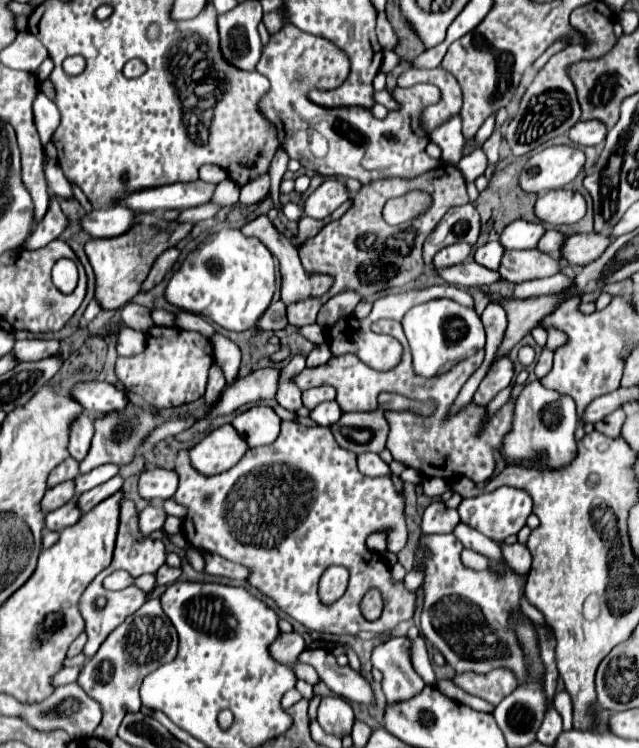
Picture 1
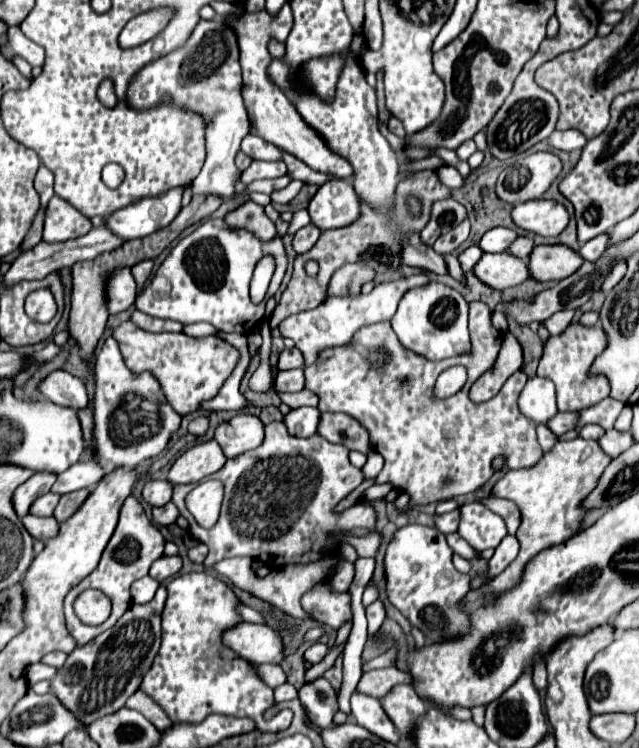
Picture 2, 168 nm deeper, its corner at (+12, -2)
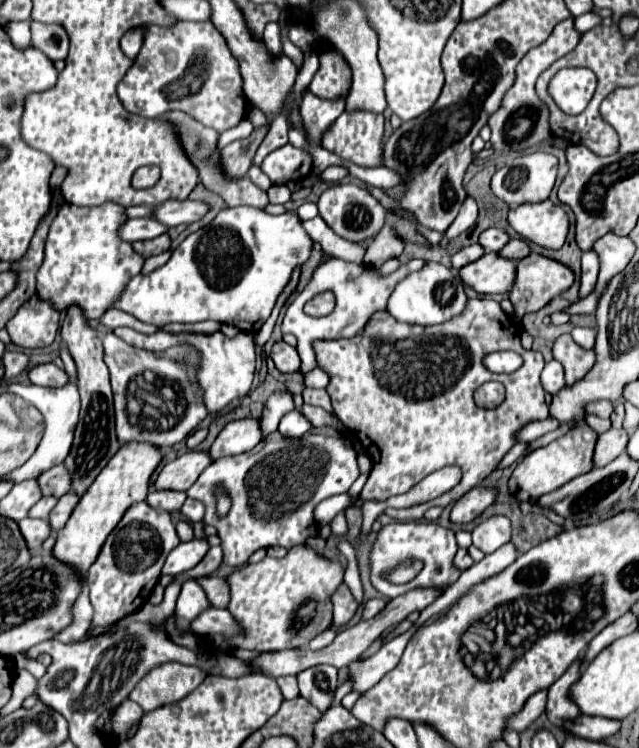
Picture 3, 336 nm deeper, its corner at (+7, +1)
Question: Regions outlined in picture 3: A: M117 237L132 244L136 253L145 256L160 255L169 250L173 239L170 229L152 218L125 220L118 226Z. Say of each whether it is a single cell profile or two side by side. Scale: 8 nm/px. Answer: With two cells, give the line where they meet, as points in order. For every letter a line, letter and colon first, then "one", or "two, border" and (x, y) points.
A: two, border (169, 231), (152, 238), (135, 240), (131, 243)

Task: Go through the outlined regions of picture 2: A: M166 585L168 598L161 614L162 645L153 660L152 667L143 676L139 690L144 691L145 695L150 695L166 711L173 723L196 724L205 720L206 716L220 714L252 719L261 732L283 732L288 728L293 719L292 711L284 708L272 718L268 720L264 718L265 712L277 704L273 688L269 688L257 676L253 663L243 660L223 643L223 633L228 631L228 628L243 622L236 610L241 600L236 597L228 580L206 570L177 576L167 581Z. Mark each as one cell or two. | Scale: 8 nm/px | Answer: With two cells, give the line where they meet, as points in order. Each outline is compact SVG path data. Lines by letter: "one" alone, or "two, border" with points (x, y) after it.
A: one

